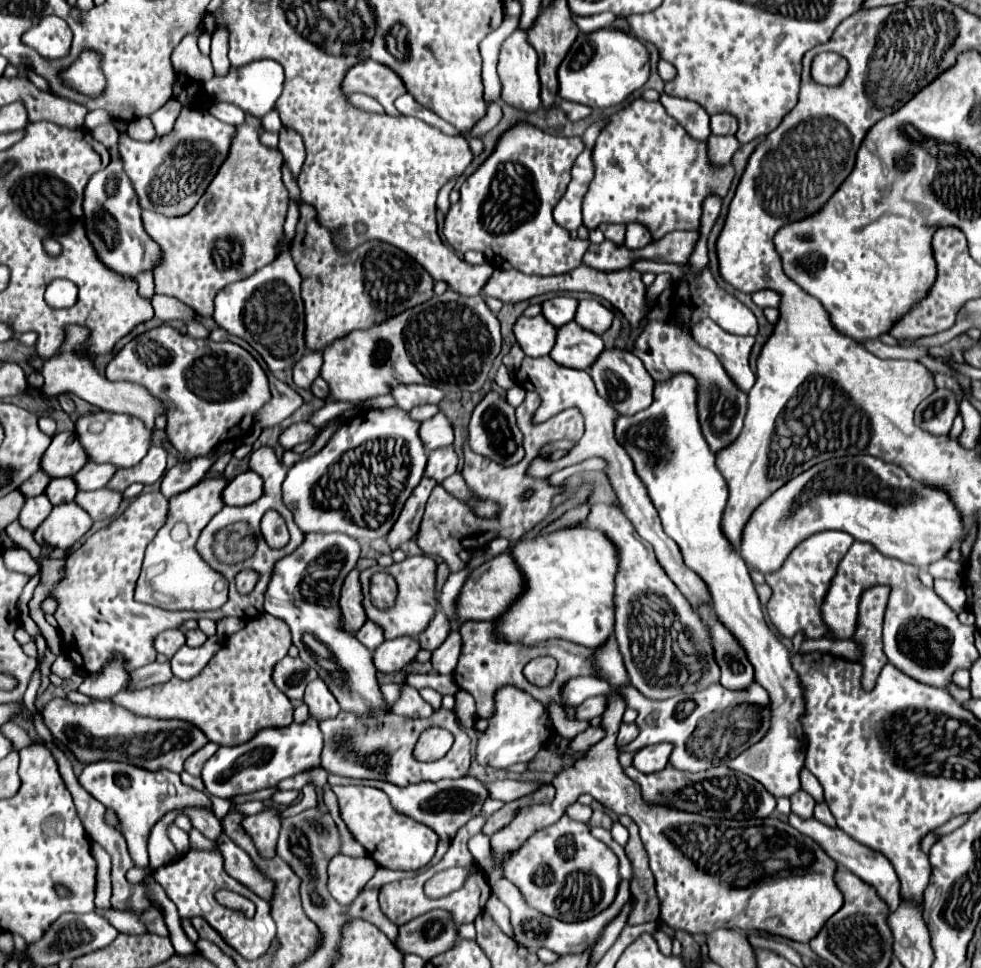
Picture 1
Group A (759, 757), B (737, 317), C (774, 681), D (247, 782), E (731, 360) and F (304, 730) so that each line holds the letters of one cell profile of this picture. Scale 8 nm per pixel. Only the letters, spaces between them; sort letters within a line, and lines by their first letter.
A C
B
D F
E

